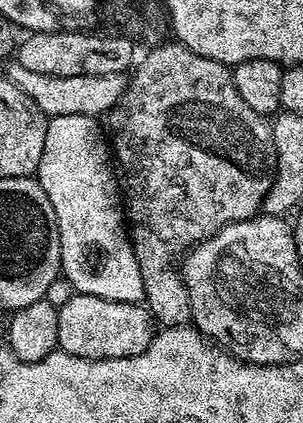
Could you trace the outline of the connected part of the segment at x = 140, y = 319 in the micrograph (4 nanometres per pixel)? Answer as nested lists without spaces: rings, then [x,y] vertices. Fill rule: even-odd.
[[[73,294],[66,306],[58,309],[58,348],[59,351],[86,358],[87,360],[121,360],[142,354],[150,346],[154,335],[152,313],[140,304],[114,302],[97,296]]]

